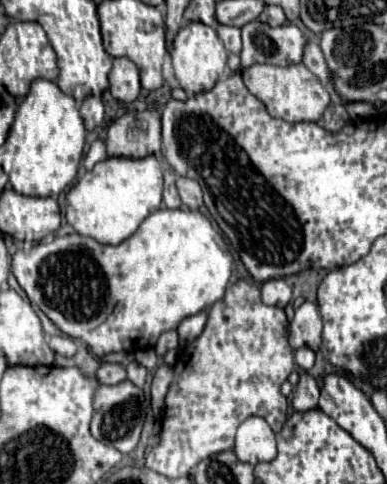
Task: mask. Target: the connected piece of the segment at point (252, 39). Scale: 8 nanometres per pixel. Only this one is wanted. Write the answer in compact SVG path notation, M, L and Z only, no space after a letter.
M251 21L243 31L243 51L241 51L241 69L247 69L255 63L271 65L295 65L303 61L303 47L307 45L307 35L297 25L269 27L261 21Z

